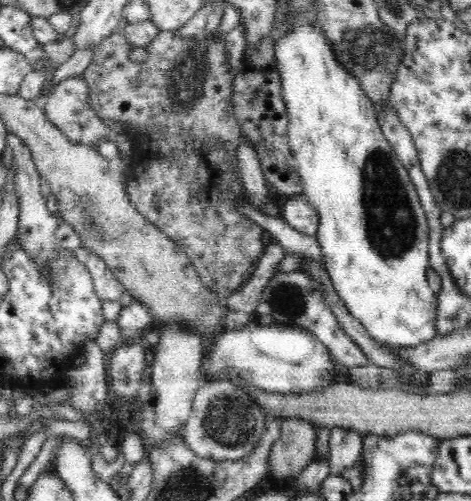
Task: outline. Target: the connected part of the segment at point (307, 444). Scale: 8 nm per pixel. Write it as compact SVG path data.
M282 419L280 439L269 454L267 476L294 479L314 459L318 429L304 419Z

